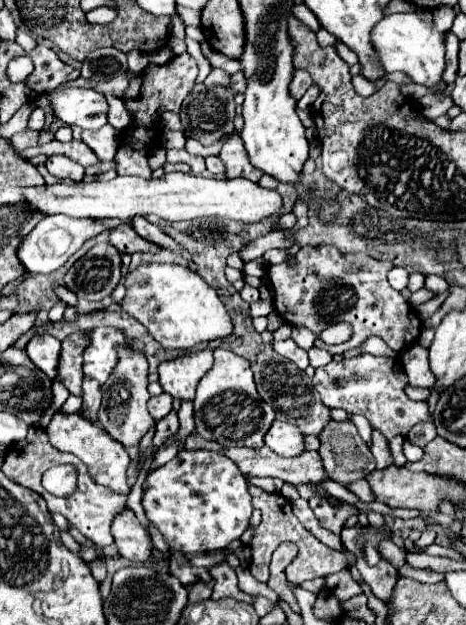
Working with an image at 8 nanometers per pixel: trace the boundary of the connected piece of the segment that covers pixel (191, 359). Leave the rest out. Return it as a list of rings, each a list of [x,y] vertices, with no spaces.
[[[212,348],[186,352],[174,360],[160,362],[160,384],[174,398],[194,400],[196,386],[208,368],[212,368]]]

